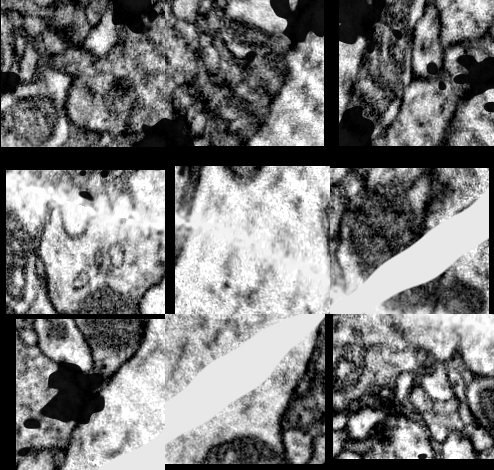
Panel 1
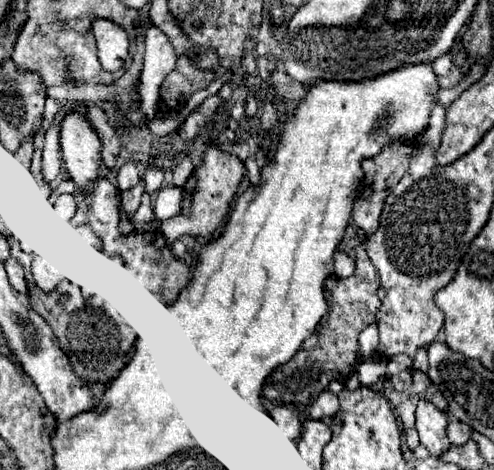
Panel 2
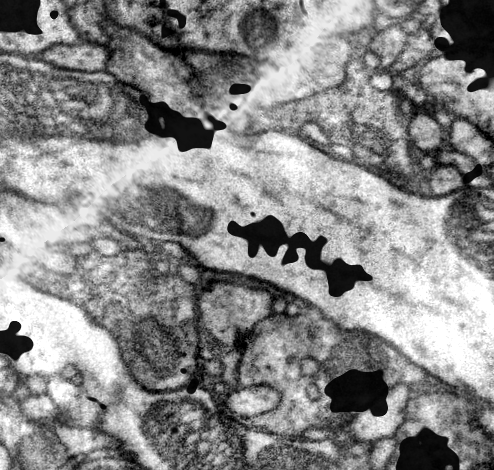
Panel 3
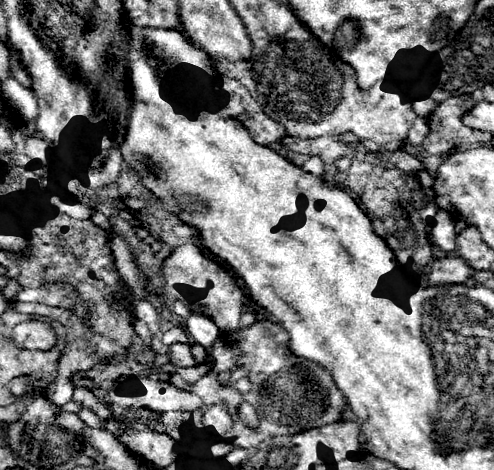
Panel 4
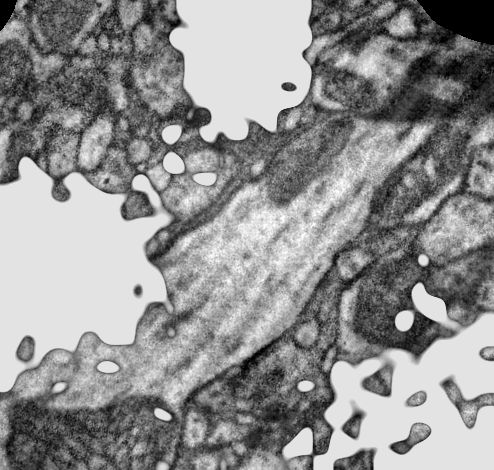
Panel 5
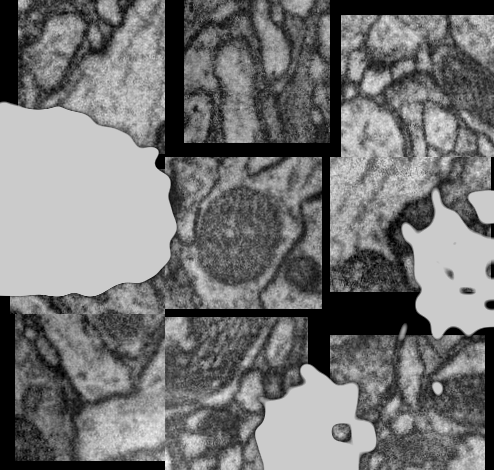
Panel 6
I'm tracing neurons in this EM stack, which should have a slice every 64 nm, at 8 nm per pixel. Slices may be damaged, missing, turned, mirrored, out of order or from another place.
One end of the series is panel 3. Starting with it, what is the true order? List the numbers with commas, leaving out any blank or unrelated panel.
3, 1, 5, 4, 2, 6

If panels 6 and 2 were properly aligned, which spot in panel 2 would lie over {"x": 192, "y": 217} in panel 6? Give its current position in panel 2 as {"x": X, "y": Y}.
{"x": 378, "y": 210}

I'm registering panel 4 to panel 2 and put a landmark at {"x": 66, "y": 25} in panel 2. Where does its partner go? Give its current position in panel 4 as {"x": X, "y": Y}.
{"x": 3, "y": 368}

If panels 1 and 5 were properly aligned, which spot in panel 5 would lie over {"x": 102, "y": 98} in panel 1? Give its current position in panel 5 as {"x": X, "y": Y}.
{"x": 174, "y": 90}

